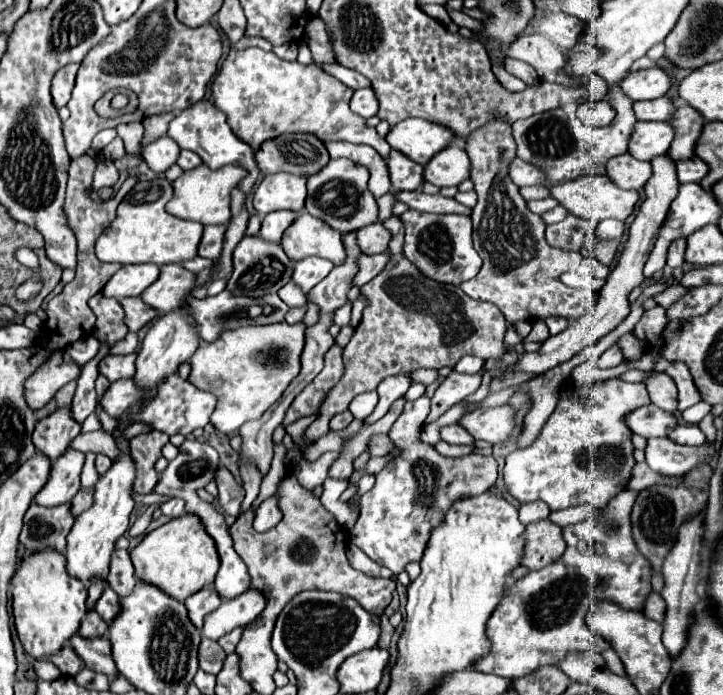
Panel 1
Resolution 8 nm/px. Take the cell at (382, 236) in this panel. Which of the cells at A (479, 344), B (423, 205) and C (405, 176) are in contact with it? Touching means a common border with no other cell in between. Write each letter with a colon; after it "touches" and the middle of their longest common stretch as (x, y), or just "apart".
A: touches (390, 232)
B: apart
C: apart

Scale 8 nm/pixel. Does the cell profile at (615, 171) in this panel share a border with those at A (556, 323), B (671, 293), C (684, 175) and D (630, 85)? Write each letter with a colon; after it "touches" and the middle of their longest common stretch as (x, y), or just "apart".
A: apart
B: apart
C: apart
D: apart

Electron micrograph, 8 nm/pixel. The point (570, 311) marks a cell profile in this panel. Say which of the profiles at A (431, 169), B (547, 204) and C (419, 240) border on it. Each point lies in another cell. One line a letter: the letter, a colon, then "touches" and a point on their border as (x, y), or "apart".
A: touches (469, 160)
B: touches (530, 210)
C: touches (477, 253)

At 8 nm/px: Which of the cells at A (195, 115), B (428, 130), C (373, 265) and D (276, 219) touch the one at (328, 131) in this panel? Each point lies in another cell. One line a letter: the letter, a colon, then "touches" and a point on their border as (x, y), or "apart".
A: touches (230, 125)
B: touches (388, 142)
C: apart
D: apart

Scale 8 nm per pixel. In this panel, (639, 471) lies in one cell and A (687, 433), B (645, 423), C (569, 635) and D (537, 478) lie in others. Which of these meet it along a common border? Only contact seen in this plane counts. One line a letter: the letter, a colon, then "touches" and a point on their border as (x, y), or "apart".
A: apart
B: apart
C: touches (630, 489)
D: touches (629, 476)

